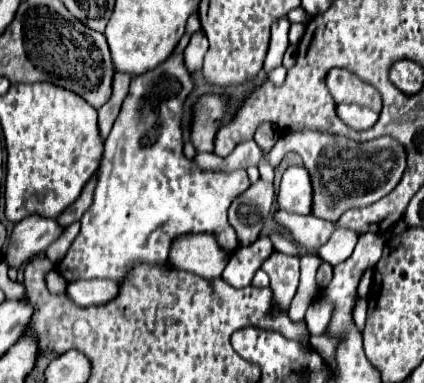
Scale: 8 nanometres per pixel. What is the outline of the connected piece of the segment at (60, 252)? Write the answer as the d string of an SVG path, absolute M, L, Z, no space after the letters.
M75 222L75 224L71 224L71 226L67 226L65 230L63 230L63 234L47 248L45 255L53 262L61 261L66 255L69 246L71 246L71 242L75 240L75 236L79 234L79 222Z

